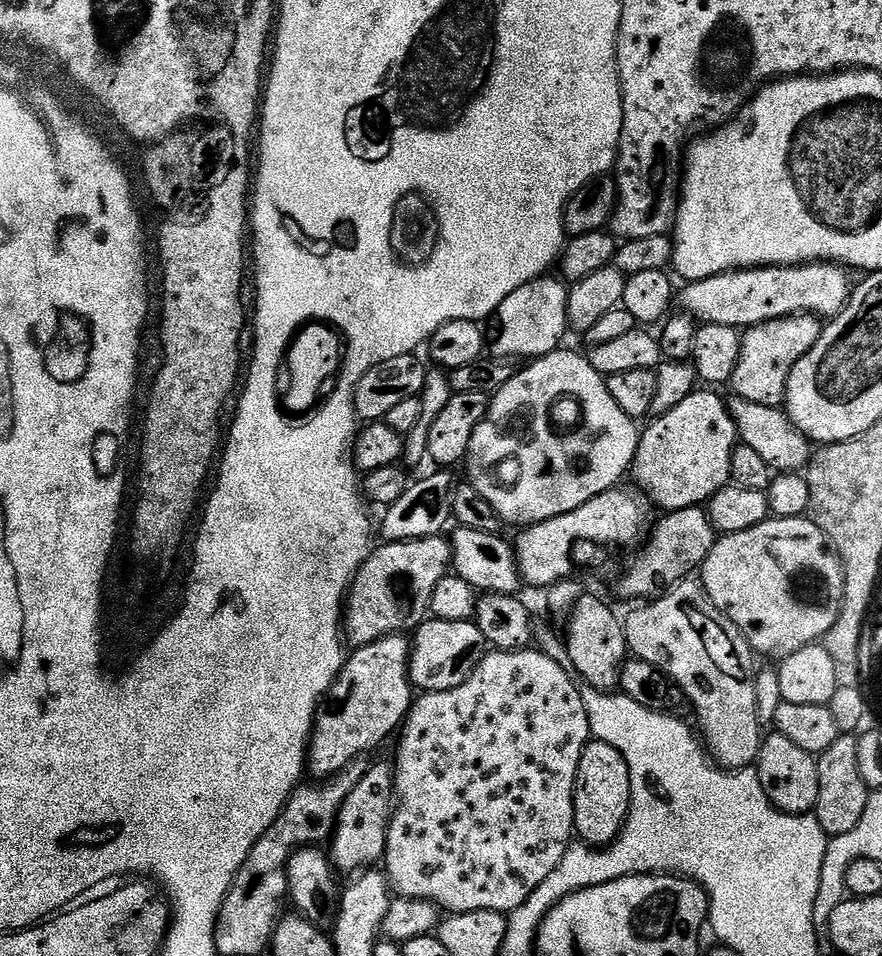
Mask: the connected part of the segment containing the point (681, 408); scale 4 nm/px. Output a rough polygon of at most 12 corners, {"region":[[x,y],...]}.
{"region":[[716,390],[643,429],[630,480],[665,513],[729,487],[736,423]]}

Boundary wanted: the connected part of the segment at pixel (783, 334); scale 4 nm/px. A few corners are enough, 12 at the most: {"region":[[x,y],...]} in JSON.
{"region":[[821,317],[747,329],[730,381],[746,402],[780,408]]}

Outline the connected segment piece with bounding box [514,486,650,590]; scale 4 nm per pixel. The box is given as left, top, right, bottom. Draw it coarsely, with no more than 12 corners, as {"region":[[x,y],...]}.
{"region":[[617,486],[514,540],[523,583],[596,572],[650,532]]}

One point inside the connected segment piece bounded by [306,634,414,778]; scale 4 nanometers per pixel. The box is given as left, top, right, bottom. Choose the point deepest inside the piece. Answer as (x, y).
(377, 677)

